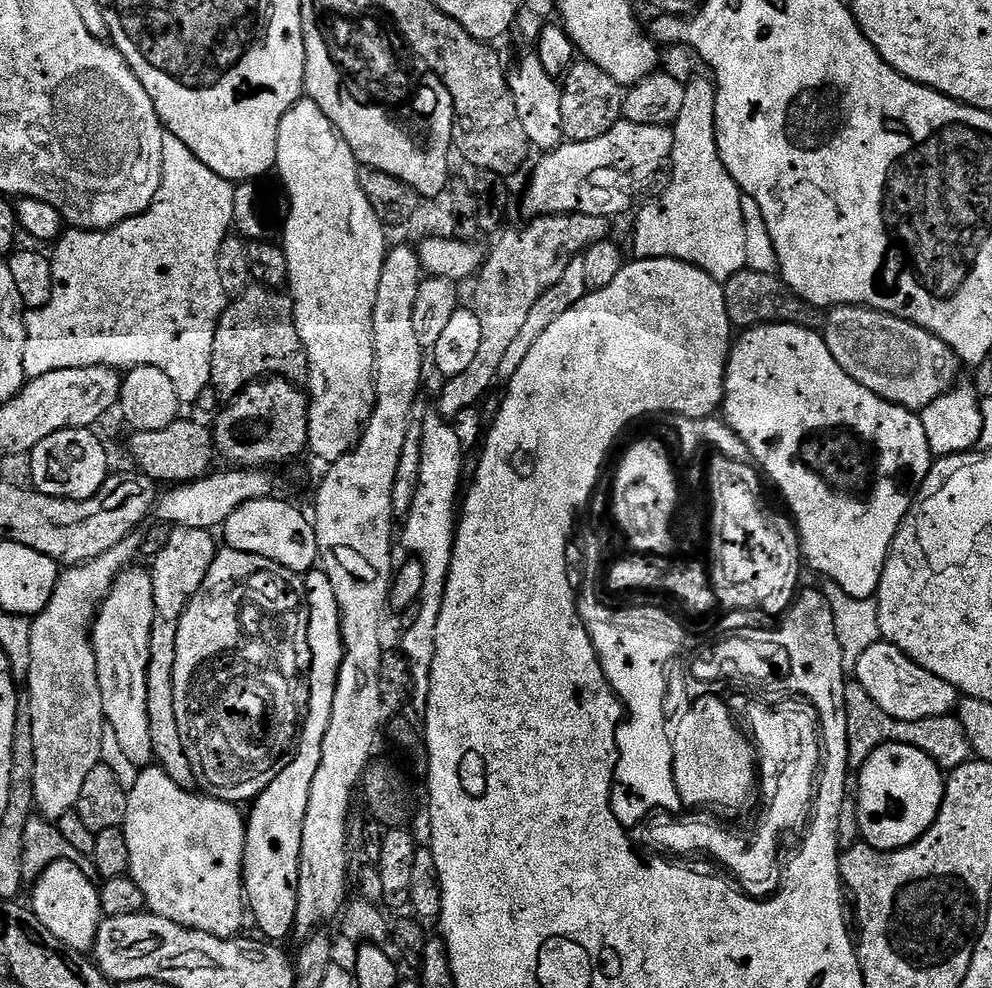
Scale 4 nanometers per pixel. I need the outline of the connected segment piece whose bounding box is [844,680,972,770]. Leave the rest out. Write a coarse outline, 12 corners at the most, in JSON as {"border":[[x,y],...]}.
{"border":[[857,680],[846,694],[848,764],[884,743],[932,754],[948,770],[971,757],[959,717],[900,721]]}

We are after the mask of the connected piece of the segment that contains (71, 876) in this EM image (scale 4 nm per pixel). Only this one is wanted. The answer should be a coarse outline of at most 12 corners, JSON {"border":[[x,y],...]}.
{"border":[[76,860],[31,889],[32,912],[77,954],[100,929],[100,889]]}

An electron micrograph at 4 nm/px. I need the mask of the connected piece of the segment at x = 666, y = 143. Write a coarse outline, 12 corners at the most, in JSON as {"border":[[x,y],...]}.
{"border":[[624,120],[541,155],[529,217],[628,212],[672,154]]}

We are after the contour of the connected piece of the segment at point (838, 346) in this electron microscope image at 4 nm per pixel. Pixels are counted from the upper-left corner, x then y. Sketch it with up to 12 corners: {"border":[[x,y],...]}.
{"border":[[859,304],[822,335],[850,378],[919,413],[957,383],[952,349]]}

